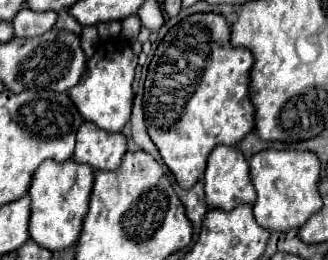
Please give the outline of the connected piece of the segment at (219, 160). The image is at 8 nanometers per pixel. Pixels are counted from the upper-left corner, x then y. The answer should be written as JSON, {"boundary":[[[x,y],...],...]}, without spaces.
{"boundary":[[[218,145],[206,165],[204,195],[208,209],[232,211],[238,205],[252,205],[256,191],[250,183],[246,157],[234,147]]]}

